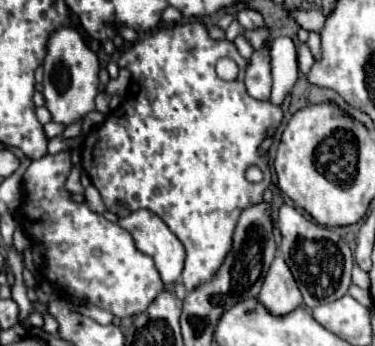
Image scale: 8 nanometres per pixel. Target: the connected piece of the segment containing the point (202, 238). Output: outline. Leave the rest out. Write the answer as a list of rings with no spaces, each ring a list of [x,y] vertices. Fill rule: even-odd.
[[[200,21],[160,25],[146,37],[128,45],[118,59],[118,67],[132,73],[130,87],[122,103],[110,111],[106,121],[84,137],[82,167],[98,187],[108,211],[118,217],[126,217],[138,209],[148,209],[170,227],[186,249],[182,283],[190,291],[194,285],[208,281],[218,271],[218,265],[222,265],[226,253],[230,251],[232,231],[240,213],[258,203],[268,189],[270,167],[268,161],[258,157],[258,145],[262,143],[268,127],[280,125],[284,113],[269,101],[256,101],[246,93],[246,59],[238,53],[232,41],[214,41],[208,35],[208,27]],[[220,57],[230,57],[238,63],[238,79],[222,81],[216,75],[214,67]],[[252,165],[264,173],[260,183],[250,183],[246,179],[246,171]],[[118,199],[126,201],[126,209],[116,207]]]

